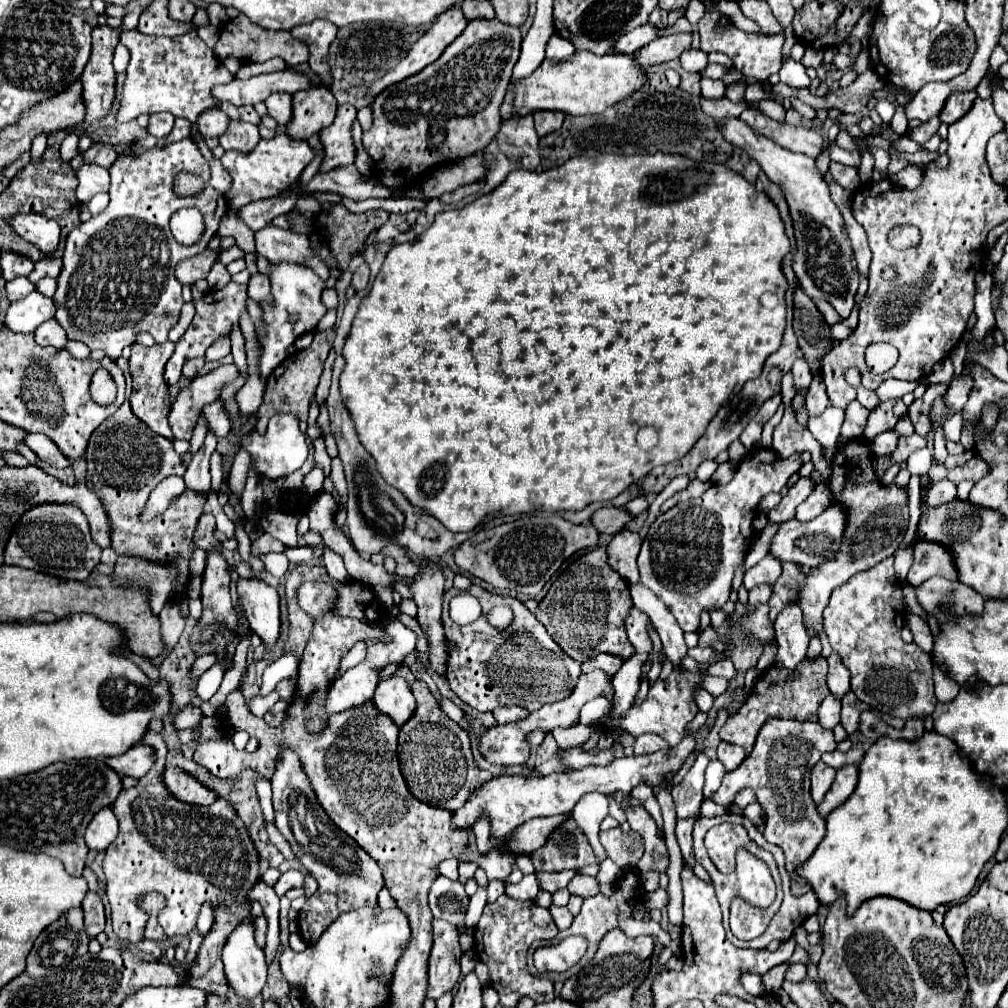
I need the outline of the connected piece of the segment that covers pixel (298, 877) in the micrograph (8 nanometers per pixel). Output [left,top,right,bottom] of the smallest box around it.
[274,870,304,896]

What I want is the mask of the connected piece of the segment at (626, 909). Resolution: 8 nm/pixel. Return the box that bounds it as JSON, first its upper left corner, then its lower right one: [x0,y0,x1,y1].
[527,870,638,983]

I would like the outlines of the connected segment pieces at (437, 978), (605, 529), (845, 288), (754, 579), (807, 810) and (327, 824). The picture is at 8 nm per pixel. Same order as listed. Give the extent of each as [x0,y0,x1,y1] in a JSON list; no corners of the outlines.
[[426,920,462,998],[592,506,634,536],[722,118,858,316],[744,556,782,590],[714,718,836,878],[270,752,384,944]]

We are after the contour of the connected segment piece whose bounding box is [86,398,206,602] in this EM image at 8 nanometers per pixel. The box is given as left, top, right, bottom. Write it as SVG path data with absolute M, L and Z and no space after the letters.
M128 398L126 402L106 418L90 436L86 448L88 460L88 478L86 484L92 492L98 494L110 522L112 522L112 548L120 556L136 556L154 564L170 564L176 568L176 586L172 590L170 602L180 600L188 592L190 580L190 558L194 552L192 534L196 530L196 522L202 516L206 506L206 496L192 494L192 498L178 498L174 506L170 506L164 514L152 518L150 522L142 522L140 514L146 506L150 492L168 476L182 476L192 460L190 454L176 454L172 440L152 432L146 424L142 424L130 410Z

